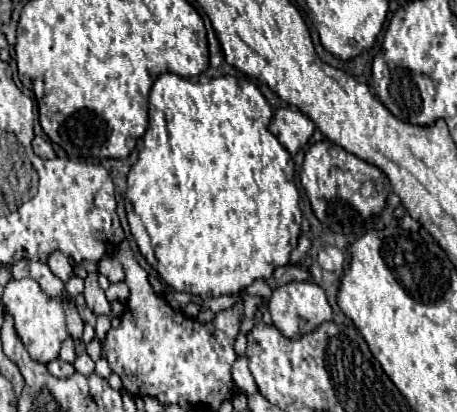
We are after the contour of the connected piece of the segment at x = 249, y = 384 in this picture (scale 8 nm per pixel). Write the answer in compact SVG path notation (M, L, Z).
M245 355L237 358L232 366L232 378L235 386L246 396L258 391L257 385L248 367L248 360Z

